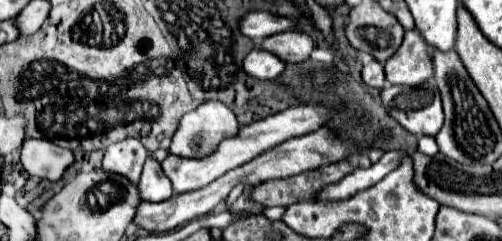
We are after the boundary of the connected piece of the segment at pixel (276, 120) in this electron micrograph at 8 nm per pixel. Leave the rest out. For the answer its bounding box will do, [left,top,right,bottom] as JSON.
[161,103,333,193]

